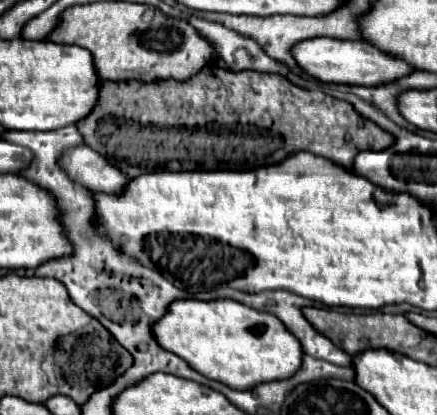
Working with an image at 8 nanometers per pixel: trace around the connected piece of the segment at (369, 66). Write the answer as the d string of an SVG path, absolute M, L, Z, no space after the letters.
M312 38L306 42L298 42L294 46L294 60L298 66L310 74L312 78L318 78L322 82L330 84L362 84L362 86L374 86L380 82L392 82L394 78L406 76L412 72L406 62L390 58L382 54L378 48L362 42L362 40L336 40L336 38Z

